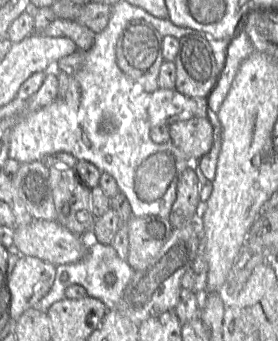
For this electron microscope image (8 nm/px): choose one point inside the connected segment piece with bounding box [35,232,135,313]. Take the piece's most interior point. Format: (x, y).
(99, 259)

